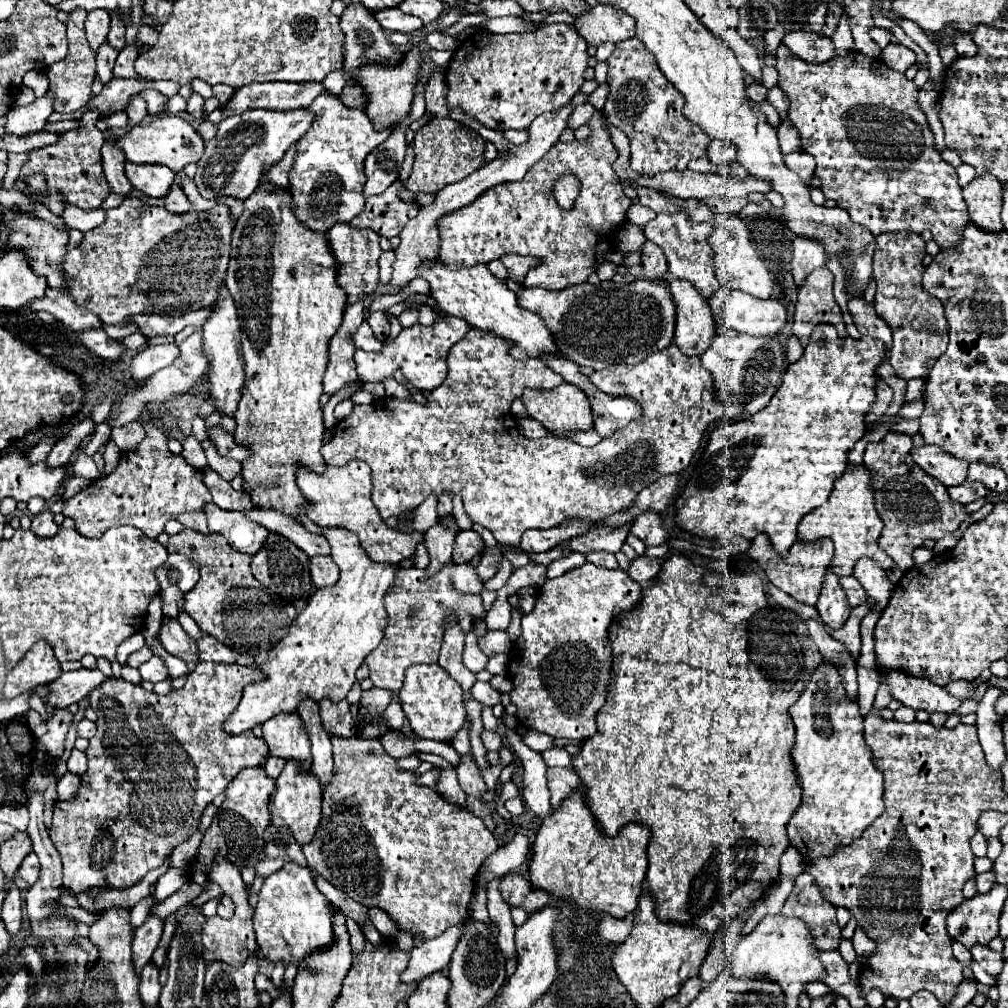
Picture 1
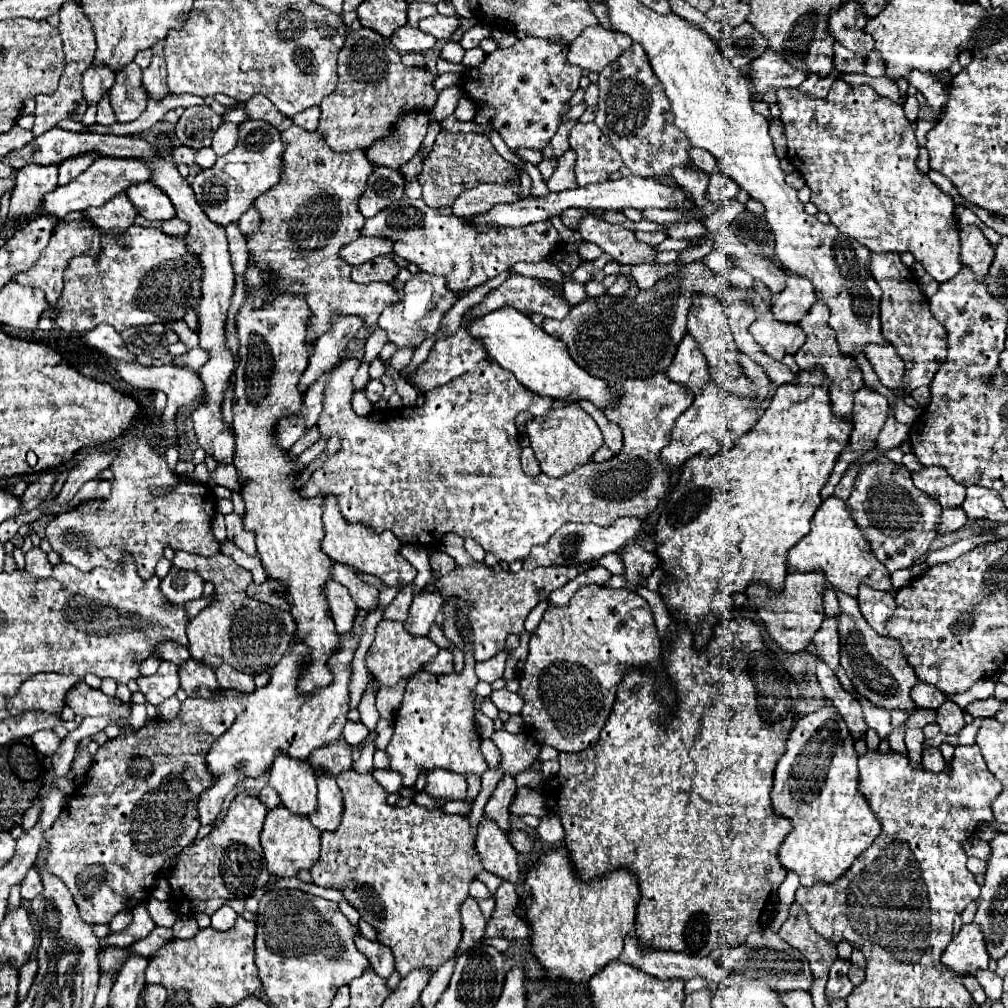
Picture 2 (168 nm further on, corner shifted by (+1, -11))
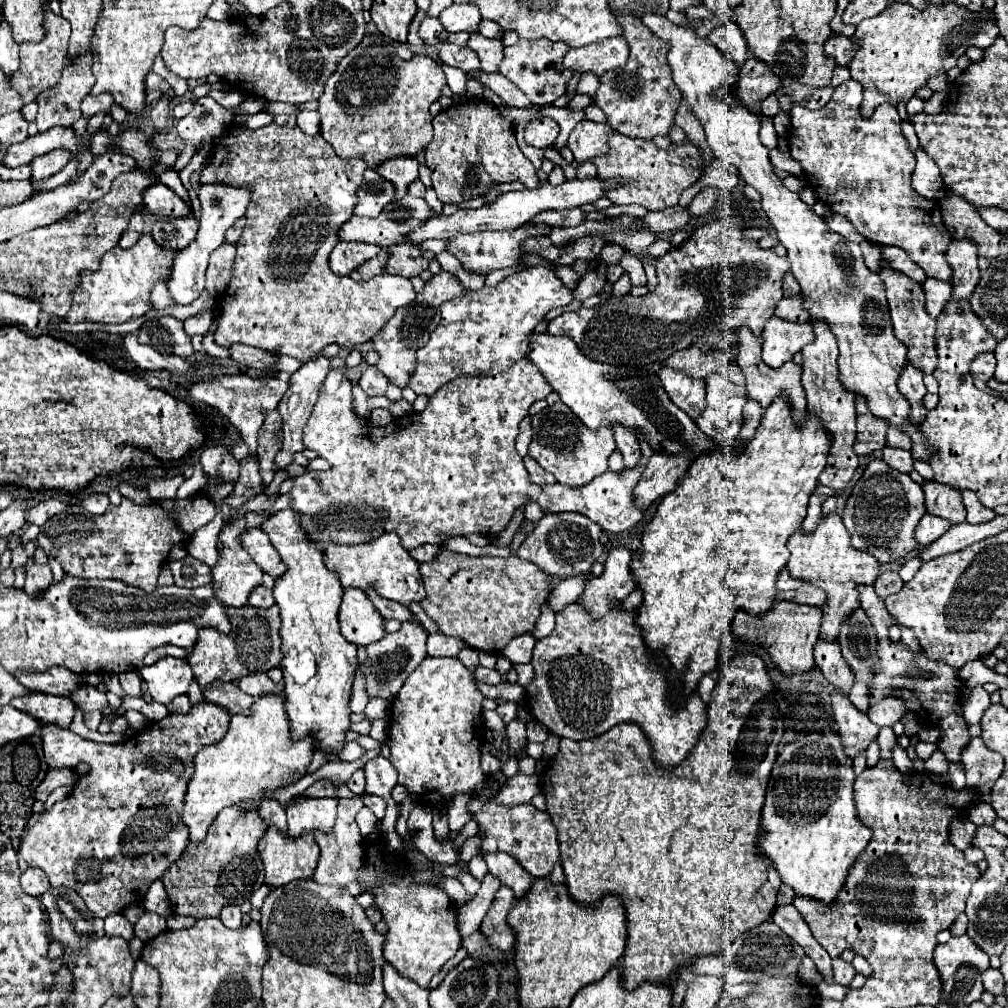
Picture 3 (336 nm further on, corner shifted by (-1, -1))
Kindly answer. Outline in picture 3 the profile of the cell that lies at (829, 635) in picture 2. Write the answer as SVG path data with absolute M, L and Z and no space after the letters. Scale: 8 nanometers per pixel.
M818 638L814 646L814 660L816 666L822 670L822 674L844 694L850 692L854 684L854 672L846 664L846 660L840 654L840 646L836 640L824 640Z

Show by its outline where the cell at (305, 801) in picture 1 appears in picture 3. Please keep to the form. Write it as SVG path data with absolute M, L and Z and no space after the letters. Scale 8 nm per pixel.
M268 826L264 836L260 838L260 858L262 858L264 870L266 870L266 884L270 884L272 888L284 886L298 878L310 878L314 874L318 854L320 854L320 850L318 850L318 844L316 844L312 832L292 838L292 836L284 836L276 826Z

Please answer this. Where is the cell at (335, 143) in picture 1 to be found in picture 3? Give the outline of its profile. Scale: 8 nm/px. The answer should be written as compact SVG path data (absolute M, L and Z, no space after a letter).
M230 124L226 126L226 130L222 132L222 136L218 138L218 142L212 144L212 164L208 164L202 172L200 172L200 184L206 182L226 182L232 186L246 186L248 190L252 190L252 200L250 206L246 210L246 226L242 232L242 238L236 244L236 262L234 262L234 278L230 280L230 286L226 288L224 294L220 294L218 298L218 310L222 312L220 320L218 320L218 328L214 334L216 344L228 348L232 344L248 344L260 350L274 350L292 358L298 358L302 362L310 360L318 350L322 350L328 344L340 344L340 346L358 346L362 342L368 342L382 326L384 322L390 320L390 314L394 314L396 308L406 306L410 302L414 302L414 288L410 284L408 278L402 278L398 275L383 274L375 276L364 282L354 282L350 276L340 276L334 274L330 270L330 250L338 244L338 230L342 226L342 222L348 222L354 216L354 206L356 206L356 190L362 184L362 174L368 168L368 164L362 158L340 158L334 148L320 136L308 136L304 134L298 126L294 128L284 128L284 126L276 126L270 124L266 128L258 128L258 130L242 130L238 124Z

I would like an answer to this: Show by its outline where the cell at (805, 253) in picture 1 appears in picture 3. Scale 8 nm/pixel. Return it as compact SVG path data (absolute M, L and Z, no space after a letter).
M796 294L796 296L784 296L774 314L780 316L780 318L786 318L786 320L792 320L792 322L806 322L808 320L808 312L804 310L804 294Z

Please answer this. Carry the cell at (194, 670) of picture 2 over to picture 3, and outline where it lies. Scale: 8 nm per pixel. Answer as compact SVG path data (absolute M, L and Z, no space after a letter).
M224 680L212 682L202 694L204 694L204 700L214 702L218 706L226 706L230 714L248 714L250 702L254 702L254 698L238 690L234 682L224 682Z

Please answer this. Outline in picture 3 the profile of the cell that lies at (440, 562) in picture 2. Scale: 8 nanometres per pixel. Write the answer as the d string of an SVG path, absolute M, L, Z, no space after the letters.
M422 544L422 546L414 548L410 554L412 554L418 562L432 562L432 560L440 554L440 550L442 550L442 548L438 548L438 546L432 546L432 544Z

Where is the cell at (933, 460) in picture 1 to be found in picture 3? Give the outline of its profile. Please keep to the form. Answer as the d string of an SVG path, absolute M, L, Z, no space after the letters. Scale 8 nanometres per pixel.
M924 480L922 484L926 494L928 514L938 514L952 524L966 520L966 508L962 504L962 492L954 486L940 484L936 480Z

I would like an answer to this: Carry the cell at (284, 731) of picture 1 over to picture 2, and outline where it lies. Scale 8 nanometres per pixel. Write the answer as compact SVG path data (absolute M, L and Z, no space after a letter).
M284 754L276 756L270 772L270 786L290 812L298 816L316 812L316 776L308 762L298 762Z

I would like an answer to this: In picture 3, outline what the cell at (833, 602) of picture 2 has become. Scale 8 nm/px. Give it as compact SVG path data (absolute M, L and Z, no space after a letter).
M802 586L798 590L790 590L790 592L778 592L776 598L786 598L792 602L800 602L800 604L810 604L810 606L826 606L826 592L818 586Z

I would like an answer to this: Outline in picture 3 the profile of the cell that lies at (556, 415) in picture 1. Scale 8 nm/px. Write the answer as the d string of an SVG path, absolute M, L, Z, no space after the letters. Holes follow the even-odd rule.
M558 402L556 406L546 408L538 414L538 426L532 426L534 438L530 444L530 456L548 472L554 474L554 478L568 486L582 486L584 482L590 482L594 476L602 474L608 468L608 456L616 448L614 434L610 426L602 426L598 430L590 430L588 426L582 426L578 418L574 418L572 410ZM542 422L556 422L554 426L542 424Z

